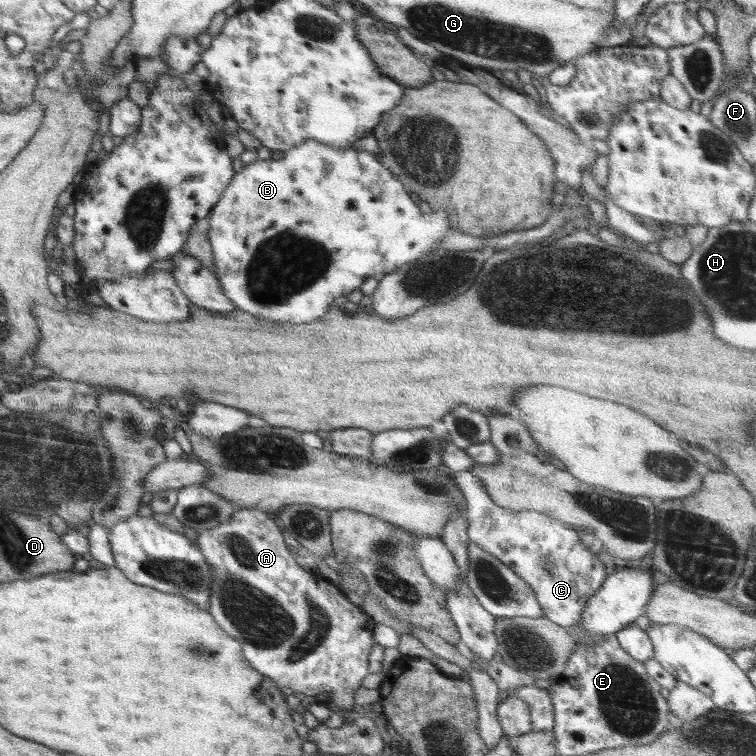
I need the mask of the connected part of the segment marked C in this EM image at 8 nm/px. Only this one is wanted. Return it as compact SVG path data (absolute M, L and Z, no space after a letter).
M468 471L451 473L465 500L467 536L514 570L534 589L544 617L568 630L580 623L580 613L609 573L597 554L581 543L579 531L550 515L532 510L502 508L486 493L480 477Z

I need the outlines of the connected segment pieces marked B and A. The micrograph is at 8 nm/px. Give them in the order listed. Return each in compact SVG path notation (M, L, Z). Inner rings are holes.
M307 140L285 151L285 157L280 160L259 158L257 161L244 165L244 168L240 172L236 172L230 179L228 187L210 212L208 238L210 247L212 247L212 257L214 257L214 270L212 272L216 275L224 295L234 302L238 309L273 321L294 322L296 324L312 322L312 320L318 320L320 316L324 316L328 312L328 308L334 306L333 302L336 298L342 295L346 296L356 288L360 289L369 276L376 276L380 279L382 276L394 272L398 266L426 258L424 254L428 254L428 252L433 254L438 252L442 240L446 238L448 230L451 229L450 223L448 223L450 211L440 209L424 213L402 186L400 179L375 156L372 156L372 153L361 151L362 154L356 156L356 152L358 151L352 147L348 147L348 150L340 150L340 148L336 150L336 148L322 142Z
M256 507L236 510L217 528L200 533L196 543L212 571L208 612L224 632L242 644L242 654L252 668L270 676L278 686L287 686L321 702L330 702L334 710L342 712L338 723L352 722L348 712L355 707L355 693L368 674L368 657L376 643L375 623L368 618L367 612L350 602L343 591L326 578L300 567L268 512Z

